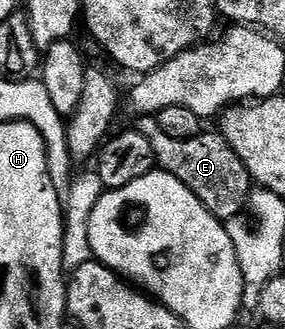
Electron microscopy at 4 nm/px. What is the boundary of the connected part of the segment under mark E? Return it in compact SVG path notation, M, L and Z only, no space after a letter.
M142 116L135 123L135 131L151 143L154 163L161 171L184 182L218 220L225 222L241 215L240 210L243 211L252 191L252 181L247 168L221 133L203 132L196 138L178 139L169 137L160 129L157 117Z

